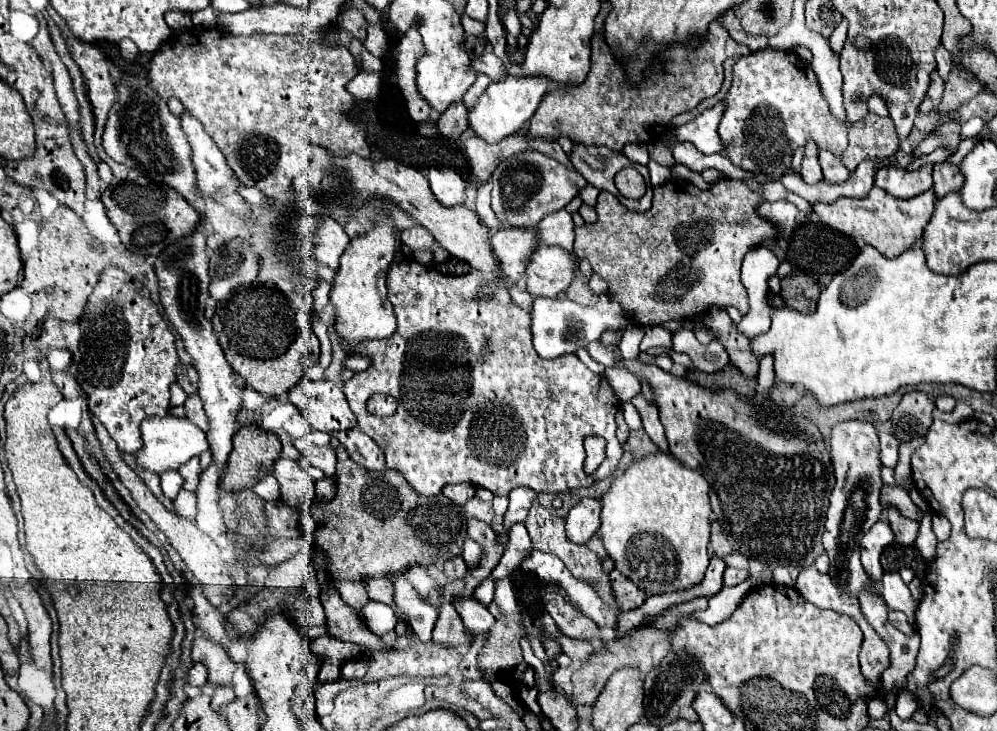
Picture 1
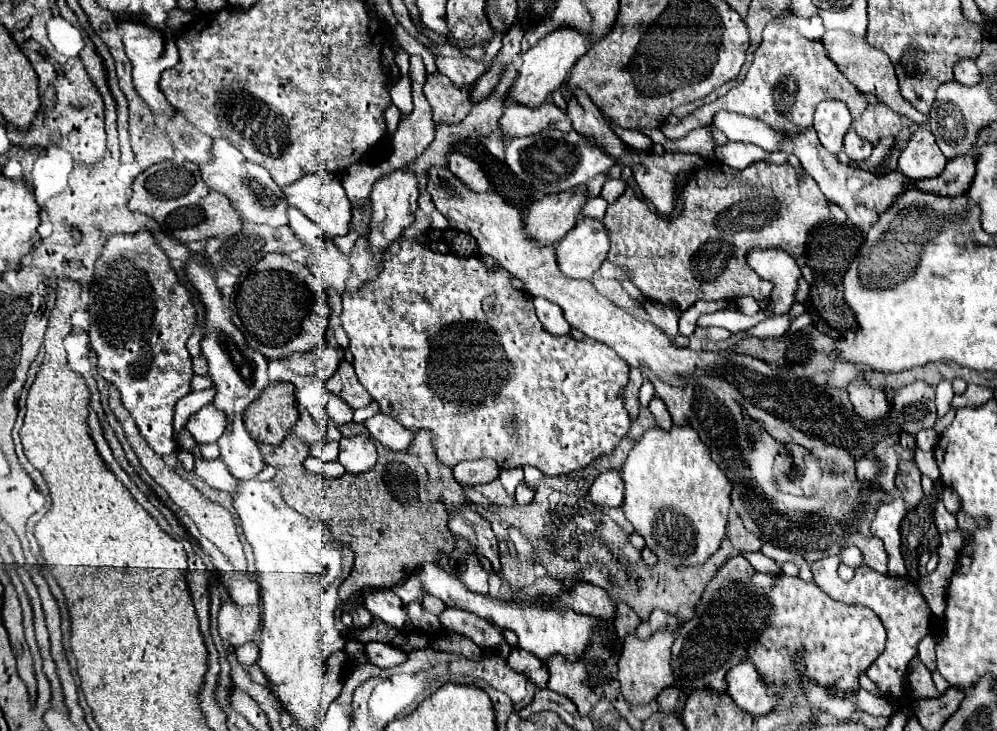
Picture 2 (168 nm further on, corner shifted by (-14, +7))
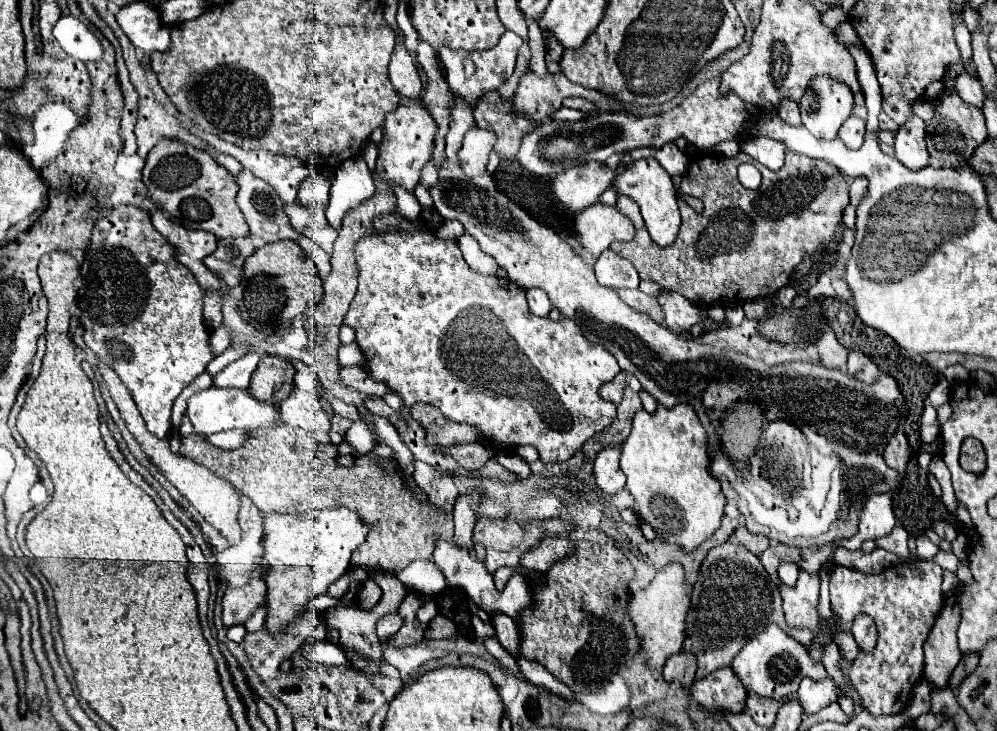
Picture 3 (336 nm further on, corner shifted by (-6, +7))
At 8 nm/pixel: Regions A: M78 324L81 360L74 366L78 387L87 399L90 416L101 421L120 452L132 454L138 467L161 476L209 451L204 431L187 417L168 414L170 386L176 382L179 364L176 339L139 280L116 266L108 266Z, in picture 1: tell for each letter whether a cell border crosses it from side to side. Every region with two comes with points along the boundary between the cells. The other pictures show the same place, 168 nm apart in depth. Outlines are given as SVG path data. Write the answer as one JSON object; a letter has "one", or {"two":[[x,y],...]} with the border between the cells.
{"A":{"two":[[167,414],[149,415],[140,423],[138,431],[141,444],[132,454]]}}

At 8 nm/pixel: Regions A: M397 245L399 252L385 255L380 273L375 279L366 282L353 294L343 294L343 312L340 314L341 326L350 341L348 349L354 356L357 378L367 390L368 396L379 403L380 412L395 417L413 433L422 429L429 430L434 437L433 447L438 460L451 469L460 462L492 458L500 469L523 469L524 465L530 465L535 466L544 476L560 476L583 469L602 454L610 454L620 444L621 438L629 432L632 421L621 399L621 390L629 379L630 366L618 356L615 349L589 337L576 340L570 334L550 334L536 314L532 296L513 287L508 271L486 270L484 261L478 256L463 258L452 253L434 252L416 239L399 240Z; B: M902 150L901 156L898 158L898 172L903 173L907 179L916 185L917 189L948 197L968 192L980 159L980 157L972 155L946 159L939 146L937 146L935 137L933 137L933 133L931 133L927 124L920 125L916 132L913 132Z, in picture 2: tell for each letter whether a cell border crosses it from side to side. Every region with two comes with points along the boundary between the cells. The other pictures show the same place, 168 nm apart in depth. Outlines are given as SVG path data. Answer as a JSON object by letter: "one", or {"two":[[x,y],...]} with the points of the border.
{"A":"one","B":{"two":[[946,159],[944,167],[937,175],[913,182]]}}

